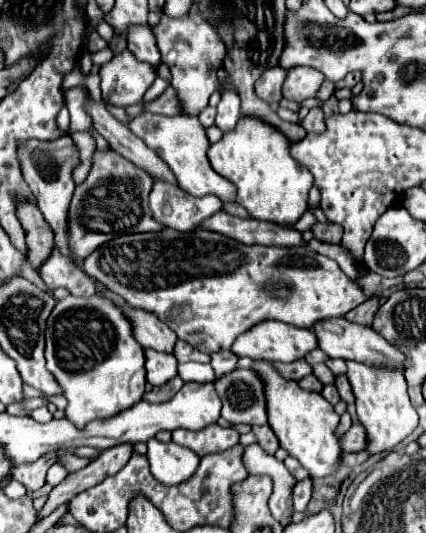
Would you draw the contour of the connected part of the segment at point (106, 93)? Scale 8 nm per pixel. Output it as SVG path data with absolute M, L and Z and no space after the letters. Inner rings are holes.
M126 48L100 70L102 98L113 106L126 108L144 98L156 76L154 66L148 62L138 62L138 58L134 58L134 54Z

